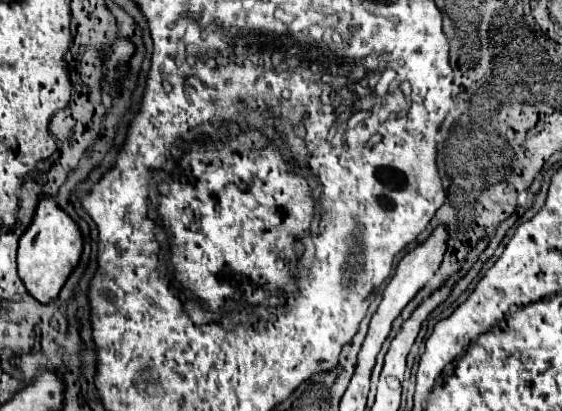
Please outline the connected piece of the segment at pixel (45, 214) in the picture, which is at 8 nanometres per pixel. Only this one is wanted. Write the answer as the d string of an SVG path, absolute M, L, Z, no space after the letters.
M40 195L34 219L26 233L20 237L18 247L18 275L26 285L28 293L42 303L54 299L70 277L70 273L76 269L82 257L82 249L84 239L78 223L54 201L54 197Z

